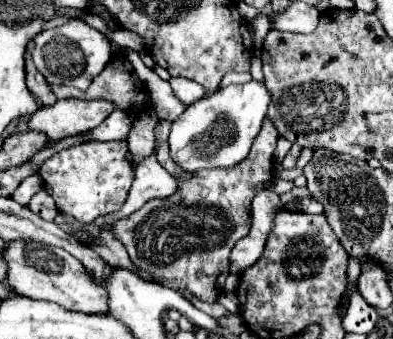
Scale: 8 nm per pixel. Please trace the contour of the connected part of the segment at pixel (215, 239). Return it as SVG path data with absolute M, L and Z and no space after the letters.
M265 119L261 133L257 135L255 145L253 145L253 149L245 161L241 161L237 167L231 167L231 169L201 169L201 171L191 173L189 179L183 179L181 175L185 171L179 169L179 165L175 165L175 161L171 161L167 143L157 143L157 147L155 147L157 161L177 179L179 187L177 187L175 195L171 195L167 199L151 199L139 211L129 215L127 219L115 221L111 225L113 233L127 247L127 253L129 253L133 265L141 271L157 273L157 275L153 275L155 281L165 283L165 287L171 287L177 291L189 289L193 295L197 295L197 299L201 299L205 303L215 303L219 297L219 283L223 287L225 279L229 277L231 249L233 249L235 241L239 241L241 237L247 235L249 205L251 205L255 193L265 189L265 181L269 181L269 177L275 175L273 153L275 153L277 139L279 139L279 133L277 133L275 125L271 125L271 121Z

